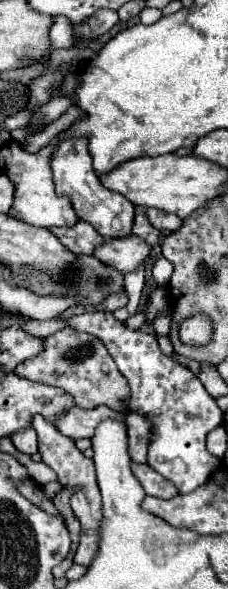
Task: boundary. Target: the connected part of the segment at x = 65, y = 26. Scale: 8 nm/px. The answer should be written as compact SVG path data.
M56 17L52 29L50 29L50 39L52 39L52 49L66 49L74 47L76 39L72 35L72 23L68 19Z

